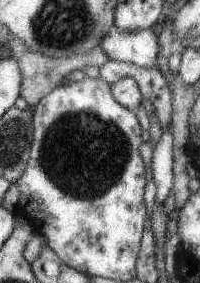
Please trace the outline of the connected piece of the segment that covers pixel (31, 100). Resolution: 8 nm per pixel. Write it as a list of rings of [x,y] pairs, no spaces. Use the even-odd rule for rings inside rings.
[[[98,46],[81,54],[72,54],[61,58],[49,58],[38,52],[22,52],[16,56],[21,73],[19,96],[29,108],[35,106],[44,95],[61,85],[64,77],[86,65],[100,67],[107,59]]]

